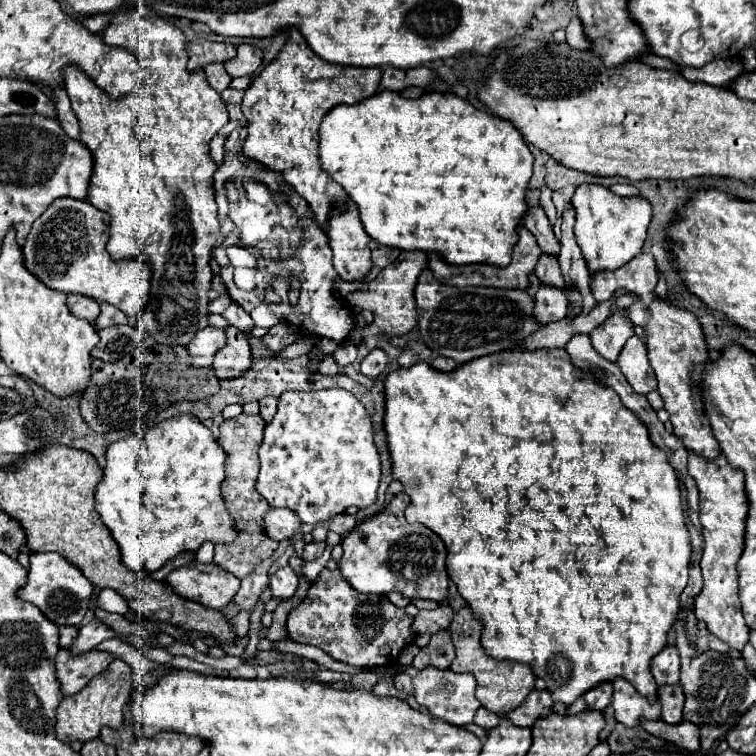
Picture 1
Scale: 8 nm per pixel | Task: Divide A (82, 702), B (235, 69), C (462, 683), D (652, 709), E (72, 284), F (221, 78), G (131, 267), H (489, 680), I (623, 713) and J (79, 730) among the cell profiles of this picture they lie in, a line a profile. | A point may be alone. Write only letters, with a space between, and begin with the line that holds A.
A J
B
C
D I
E G
F
H

